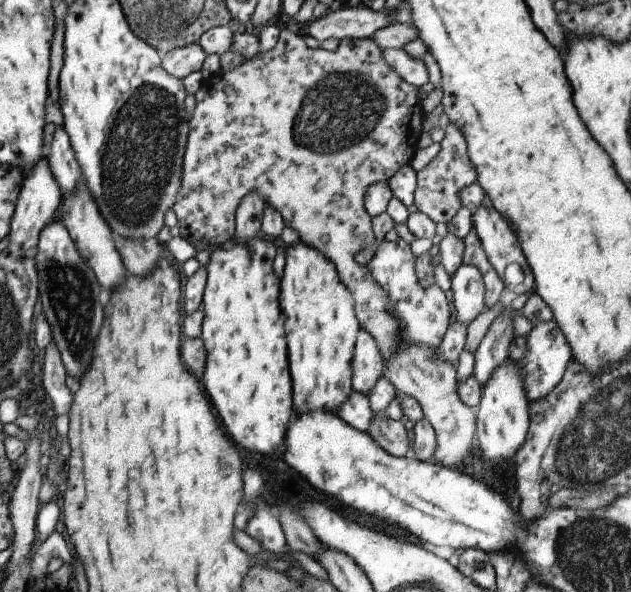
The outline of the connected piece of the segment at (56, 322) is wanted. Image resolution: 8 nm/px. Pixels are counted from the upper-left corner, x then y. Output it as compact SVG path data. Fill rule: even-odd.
M59 218L49 222L39 234L35 266L39 272L38 311L43 313L49 323L53 341L61 352L66 374L75 380L81 380L93 362L97 332L103 324L103 306L99 300L95 300L99 298L101 286L87 261L79 256L71 235Z

